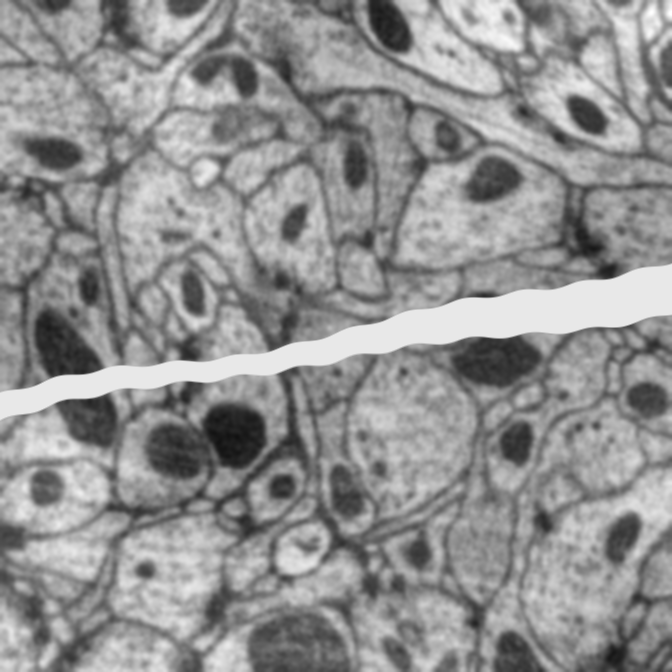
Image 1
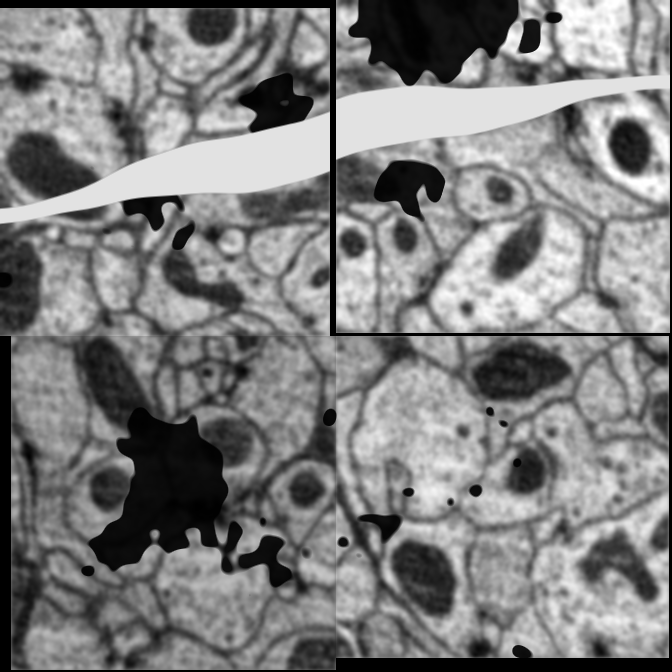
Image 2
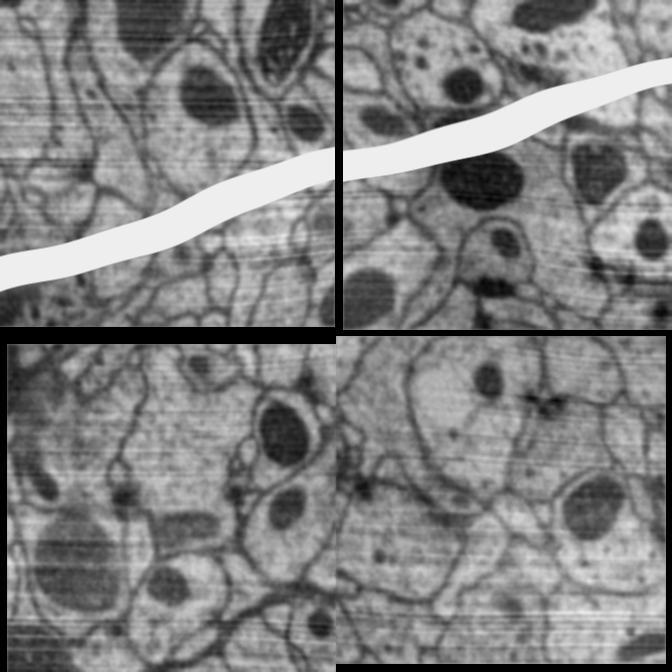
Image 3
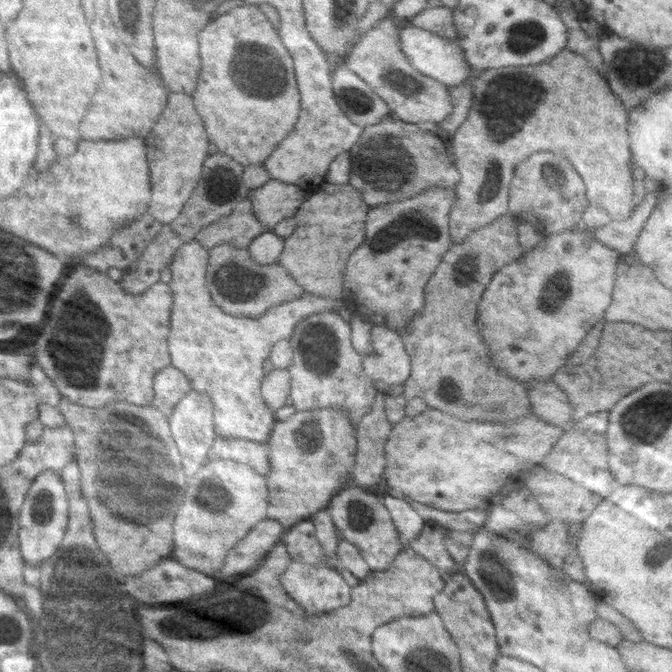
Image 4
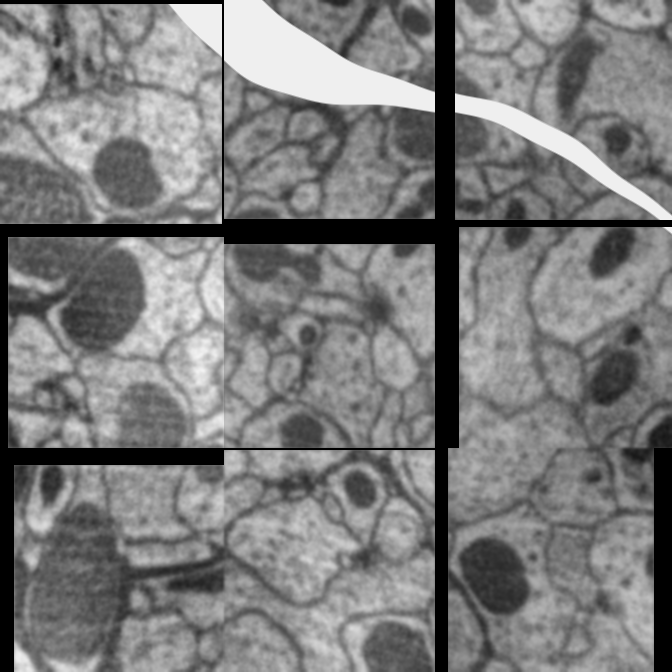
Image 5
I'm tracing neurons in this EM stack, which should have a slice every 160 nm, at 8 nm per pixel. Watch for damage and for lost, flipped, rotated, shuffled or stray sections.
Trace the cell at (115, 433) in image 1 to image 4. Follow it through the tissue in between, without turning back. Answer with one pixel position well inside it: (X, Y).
(171, 384)

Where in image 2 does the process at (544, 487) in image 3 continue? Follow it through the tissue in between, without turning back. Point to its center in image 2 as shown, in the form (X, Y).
(542, 361)

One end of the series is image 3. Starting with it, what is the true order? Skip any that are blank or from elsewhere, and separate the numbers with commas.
3, 4, 5, 2, 1

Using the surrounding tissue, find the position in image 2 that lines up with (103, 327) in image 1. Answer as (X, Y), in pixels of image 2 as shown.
(153, 364)

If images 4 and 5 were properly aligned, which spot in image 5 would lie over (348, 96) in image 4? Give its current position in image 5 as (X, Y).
(418, 19)

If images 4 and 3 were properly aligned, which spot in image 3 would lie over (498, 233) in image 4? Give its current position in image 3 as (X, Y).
(441, 301)

